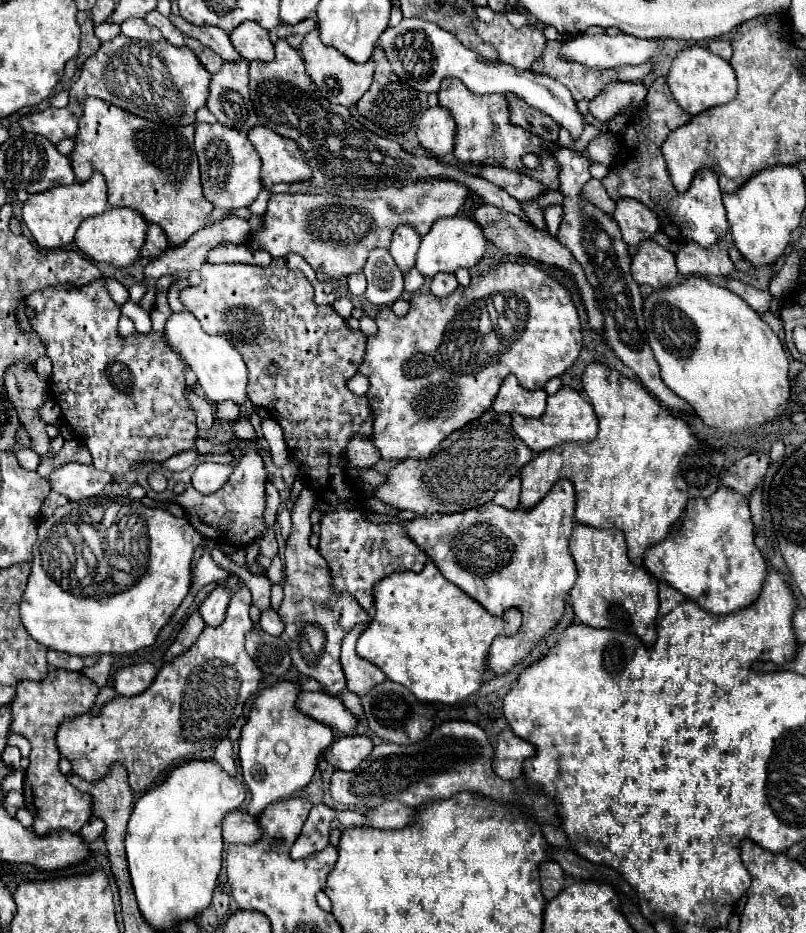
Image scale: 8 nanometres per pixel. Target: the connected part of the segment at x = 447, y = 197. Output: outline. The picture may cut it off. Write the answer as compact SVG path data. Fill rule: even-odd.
M424 180L406 186L388 188L362 188L346 196L338 194L274 194L268 200L264 224L258 232L250 234L246 246L252 252L266 250L272 258L284 258L288 252L300 254L316 272L324 272L330 280L356 274L364 268L366 256L372 248L390 248L392 232L400 224L414 226L426 234L436 218L456 216L472 192L452 180Z

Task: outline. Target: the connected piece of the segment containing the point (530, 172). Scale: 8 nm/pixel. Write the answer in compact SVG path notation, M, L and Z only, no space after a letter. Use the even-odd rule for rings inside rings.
M540 152L540 166L538 168L524 168L524 174L530 176L532 180L540 180L544 184L546 192L548 190L560 190L560 174L556 168L556 158L550 152Z

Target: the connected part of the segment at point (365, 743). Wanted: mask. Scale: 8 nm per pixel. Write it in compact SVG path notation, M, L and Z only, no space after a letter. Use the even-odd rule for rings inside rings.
M342 736L326 750L324 760L339 770L354 770L374 748L368 736Z

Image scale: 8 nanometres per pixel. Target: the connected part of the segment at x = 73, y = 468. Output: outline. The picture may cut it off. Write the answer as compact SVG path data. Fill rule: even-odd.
M70 462L52 474L50 484L56 492L68 496L70 500L82 500L100 494L110 480L112 476L108 472L100 472L92 464L86 466Z

